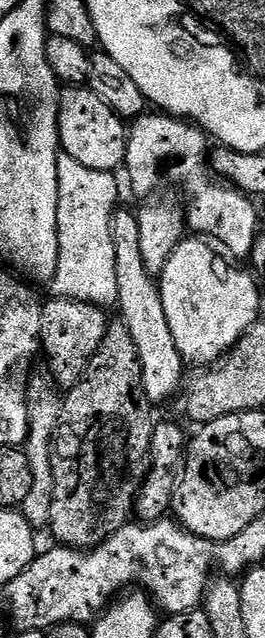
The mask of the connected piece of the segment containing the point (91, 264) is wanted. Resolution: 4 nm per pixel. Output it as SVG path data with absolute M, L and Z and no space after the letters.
M61 153L57 156L59 265L51 290L58 299L93 303L102 309L108 308L108 303L116 304L117 282L111 220L118 206L117 177L111 171L87 169L87 165L79 165L79 161L70 155Z

